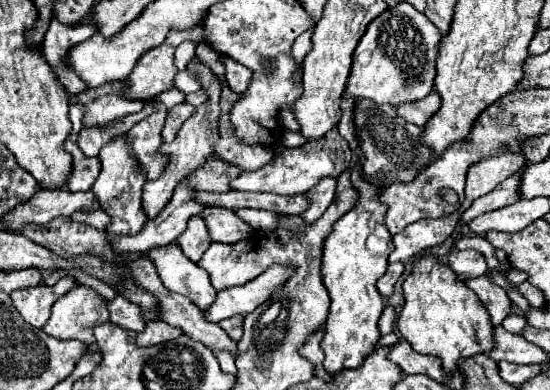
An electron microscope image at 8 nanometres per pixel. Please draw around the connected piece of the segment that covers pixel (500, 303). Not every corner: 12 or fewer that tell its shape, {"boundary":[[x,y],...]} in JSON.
{"boundary":[[487,276],[467,280],[493,326],[509,316],[507,292]]}

